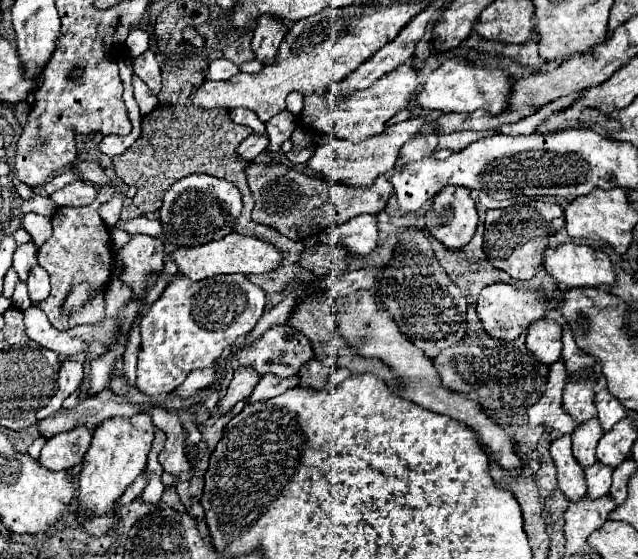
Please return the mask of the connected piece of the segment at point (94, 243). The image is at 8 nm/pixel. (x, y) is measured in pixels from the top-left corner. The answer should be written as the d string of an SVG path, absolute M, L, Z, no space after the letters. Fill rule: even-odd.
M101 186L97 198L93 200L91 206L83 206L83 208L59 208L53 214L53 236L39 248L37 252L37 262L39 266L43 266L47 270L47 274L51 276L51 296L45 302L39 302L35 306L39 306L49 322L57 328L57 330L69 330L73 326L85 324L85 322L99 322L103 320L105 314L105 300L99 288L107 286L111 282L113 276L113 248L111 248L111 238L109 238L109 228L103 224L101 216L99 216L99 206L107 200L111 200L115 196L115 188L113 186ZM81 282L89 282L97 288L97 296L93 302L89 302L85 308L81 308L79 312L73 312L71 316L61 312L61 306L65 302L65 296L69 294L69 290L75 284Z

